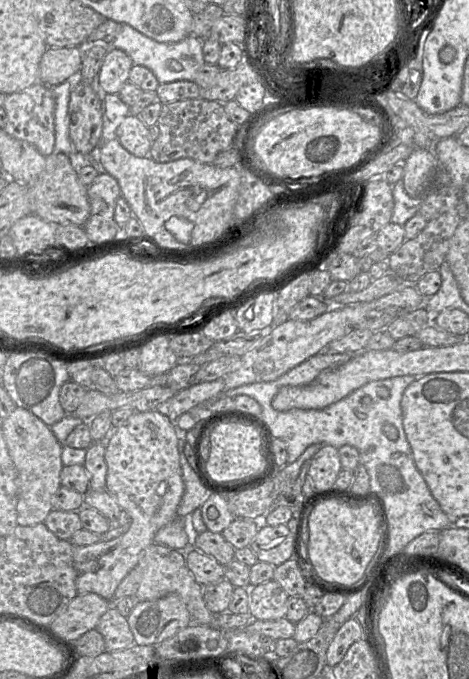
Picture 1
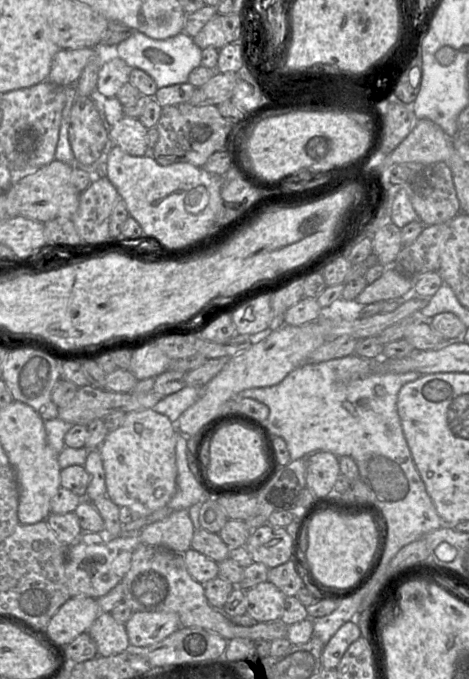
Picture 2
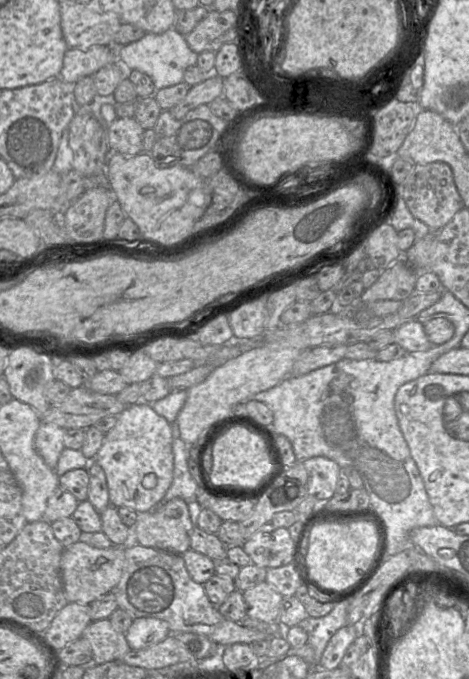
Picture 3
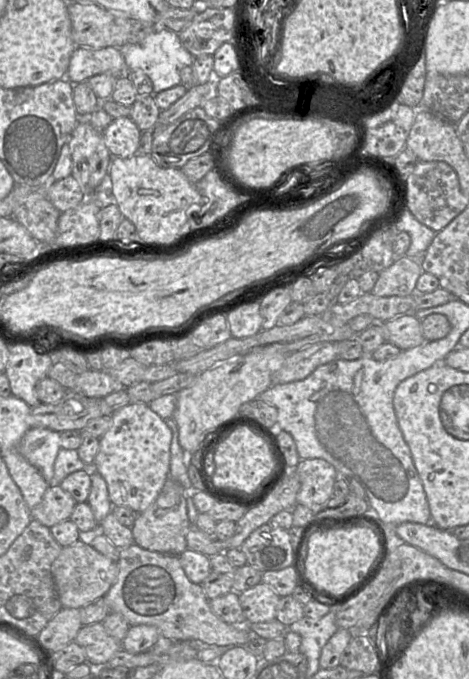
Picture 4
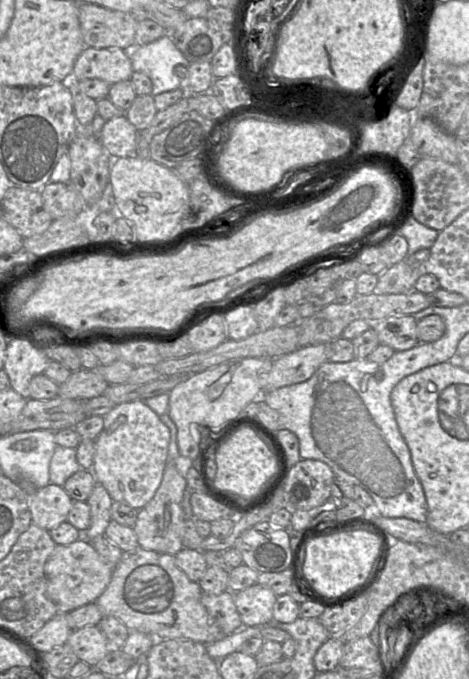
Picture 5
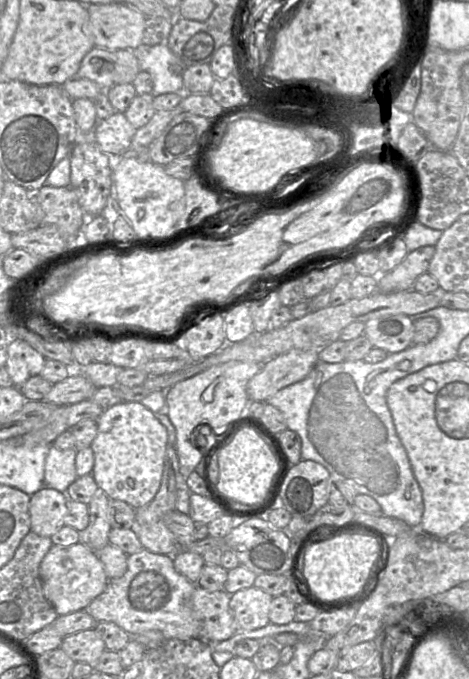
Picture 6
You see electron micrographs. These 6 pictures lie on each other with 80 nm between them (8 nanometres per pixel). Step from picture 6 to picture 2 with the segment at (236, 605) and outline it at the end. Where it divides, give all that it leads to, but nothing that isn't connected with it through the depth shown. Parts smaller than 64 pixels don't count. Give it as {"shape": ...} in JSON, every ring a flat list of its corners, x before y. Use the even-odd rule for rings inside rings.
{"shape":[[266,581,246,590,247,613,258,623,279,621,284,612,286,596,271,582]]}

